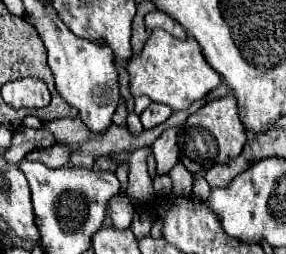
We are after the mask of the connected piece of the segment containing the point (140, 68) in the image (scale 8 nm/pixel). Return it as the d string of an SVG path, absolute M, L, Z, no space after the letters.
M152 30L148 42L138 58L128 60L130 92L134 96L146 94L152 102L170 106L172 110L186 110L194 100L210 94L218 84L220 76L214 72L202 56L202 50L194 38L178 40L164 30Z

